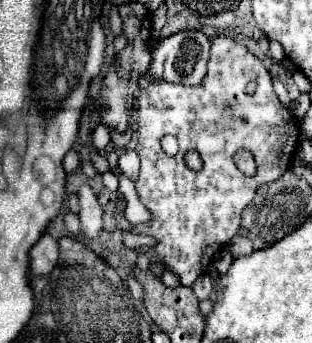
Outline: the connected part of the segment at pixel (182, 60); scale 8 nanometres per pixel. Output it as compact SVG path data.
M182 30L172 36L160 38L152 46L150 68L140 76L138 86L144 90L154 82L168 82L168 84L184 84L194 88L206 76L208 52L210 52L210 40L202 30Z

